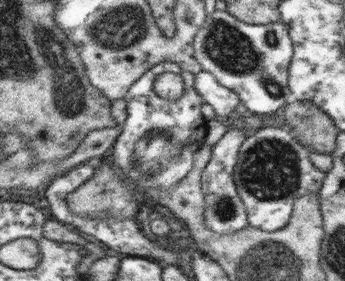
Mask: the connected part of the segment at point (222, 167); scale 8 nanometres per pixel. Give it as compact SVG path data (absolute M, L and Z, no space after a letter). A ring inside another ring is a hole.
M244 127L228 129L212 147L211 159L202 172L202 191L206 195L204 200L206 201L206 206L204 206L206 227L216 233L234 234L248 226L244 202L238 194L232 176L234 168L236 168L240 146L244 144L246 138L248 138L248 129L244 129Z

